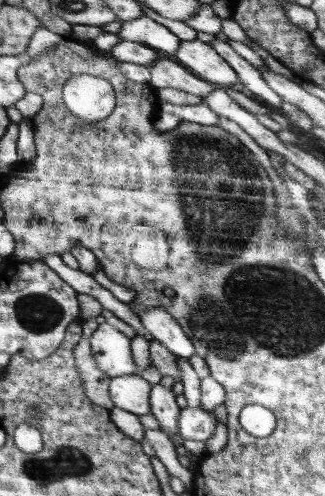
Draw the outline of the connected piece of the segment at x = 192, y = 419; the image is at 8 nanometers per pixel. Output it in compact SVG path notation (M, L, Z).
M186 407L182 409L179 426L183 440L207 442L215 432L217 420L211 412Z

